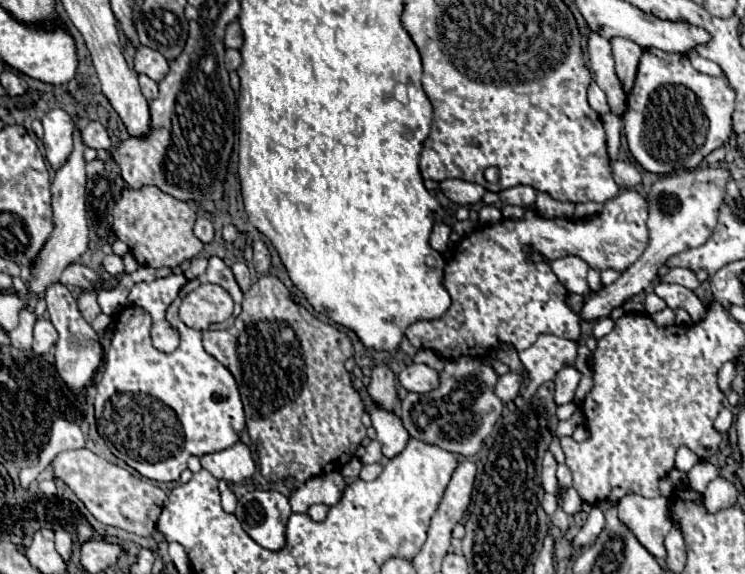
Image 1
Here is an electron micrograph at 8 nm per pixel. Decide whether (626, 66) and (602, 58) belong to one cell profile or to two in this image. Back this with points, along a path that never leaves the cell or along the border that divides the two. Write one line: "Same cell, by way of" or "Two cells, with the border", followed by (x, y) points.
Two cells, with the border (610, 40), (614, 60), (616, 63), (616, 74), (619, 78), (619, 81), (621, 82), (622, 88), (625, 90), (625, 93), (627, 95)

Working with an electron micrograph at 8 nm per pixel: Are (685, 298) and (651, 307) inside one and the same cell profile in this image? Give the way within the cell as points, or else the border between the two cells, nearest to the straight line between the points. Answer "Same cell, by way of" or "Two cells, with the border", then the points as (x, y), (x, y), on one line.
Two cells, with the border (654, 292), (661, 299), (663, 299), (663, 301), (667, 304), (667, 308)

